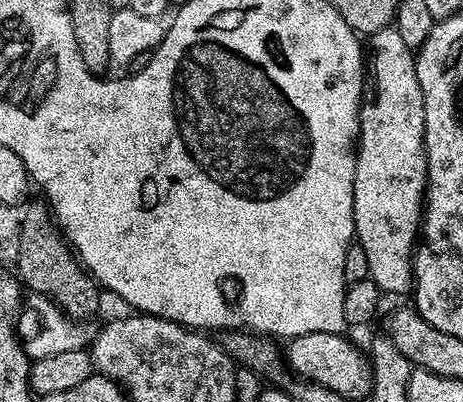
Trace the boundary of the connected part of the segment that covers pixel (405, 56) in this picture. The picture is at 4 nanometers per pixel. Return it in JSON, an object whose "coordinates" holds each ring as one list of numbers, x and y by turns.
{"coordinates":[[391,26,375,32,369,40,369,84,362,98,362,109,358,119,358,157,354,175,354,234,356,243,362,247,364,254,368,254,369,279,374,280,383,293,409,293,414,282,414,250,420,240,426,199,424,94,420,90,420,78,416,78,415,49,409,48,400,39,397,28]]}

